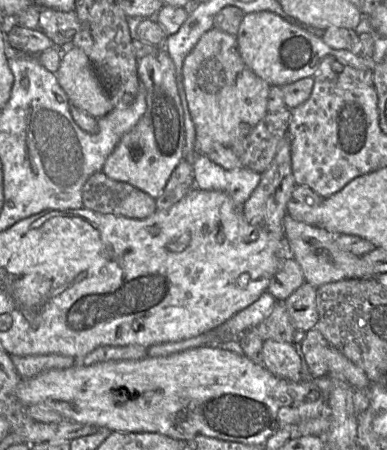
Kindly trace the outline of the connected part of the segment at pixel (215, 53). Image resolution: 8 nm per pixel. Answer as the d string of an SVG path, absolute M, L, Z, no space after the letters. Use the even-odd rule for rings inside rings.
M215 27L205 32L182 65L185 96L195 125L196 155L206 155L214 143L231 146L246 136L268 113L270 85L243 62L235 35Z

